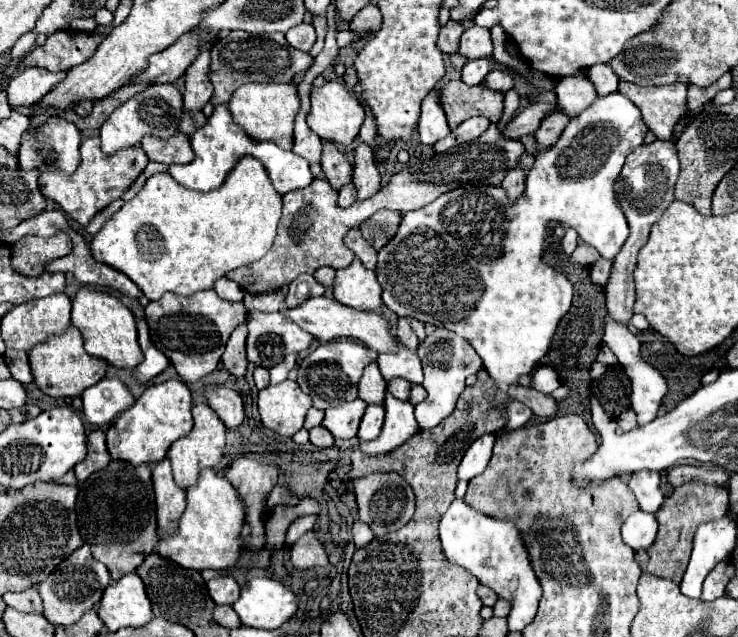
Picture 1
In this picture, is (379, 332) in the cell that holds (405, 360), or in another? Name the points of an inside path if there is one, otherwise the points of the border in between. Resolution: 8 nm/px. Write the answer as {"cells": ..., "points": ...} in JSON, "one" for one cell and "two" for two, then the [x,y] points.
{"cells":"two","points":[[377,356],[383,354],[396,354],[402,347]]}

